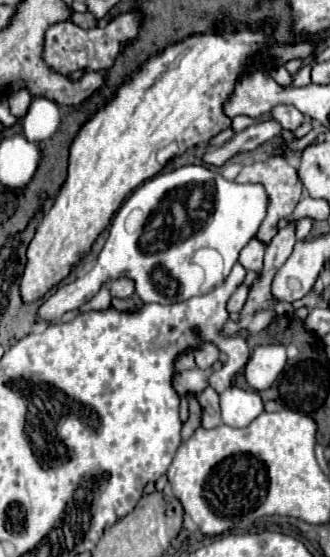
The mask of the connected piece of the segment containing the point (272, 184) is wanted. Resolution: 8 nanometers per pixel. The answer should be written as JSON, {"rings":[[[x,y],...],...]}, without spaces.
{"rings":[[[269,157],[267,161],[257,161],[257,163],[251,163],[247,167],[243,167],[243,171],[237,175],[235,179],[237,183],[261,183],[269,195],[269,211],[267,211],[267,217],[257,233],[257,237],[265,243],[269,243],[269,239],[273,239],[273,235],[277,233],[277,223],[279,219],[287,217],[293,213],[295,205],[299,203],[299,199],[303,197],[303,183],[297,175],[297,171],[285,161],[285,157]]]}

